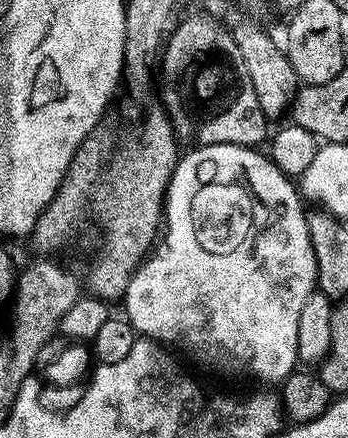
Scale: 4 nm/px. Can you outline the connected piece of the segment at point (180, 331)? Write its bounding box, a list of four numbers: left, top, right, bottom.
[122,148,317,386]

